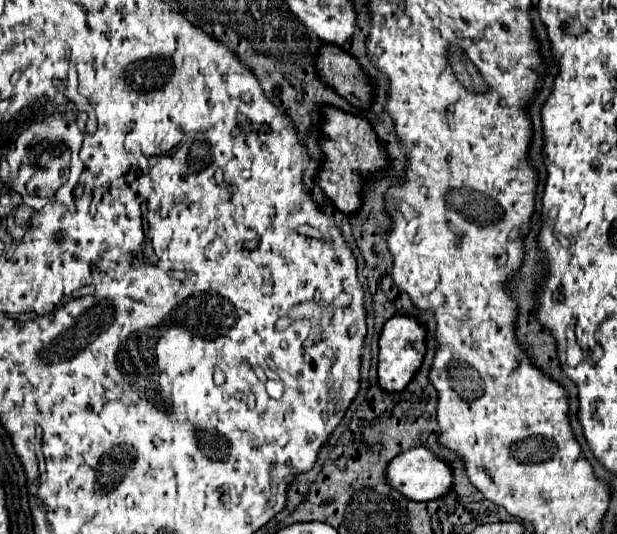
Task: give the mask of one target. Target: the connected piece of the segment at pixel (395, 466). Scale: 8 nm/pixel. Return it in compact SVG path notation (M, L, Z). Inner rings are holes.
M420 446L420 448L410 448L402 454L398 454L386 468L384 472L386 482L390 488L394 488L396 492L400 492L402 496L406 496L408 500L436 500L440 496L444 496L450 490L452 484L452 472L450 466L436 458L428 448Z

